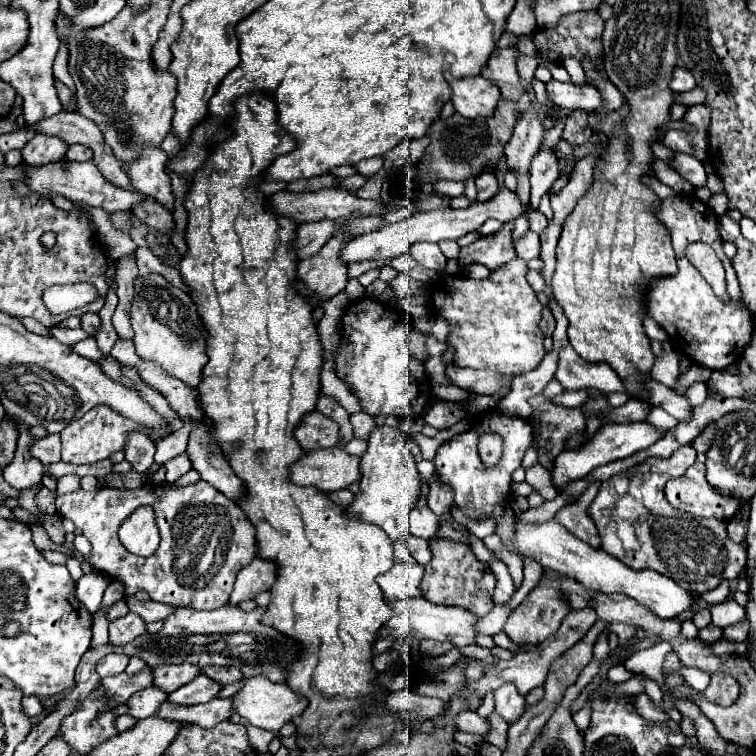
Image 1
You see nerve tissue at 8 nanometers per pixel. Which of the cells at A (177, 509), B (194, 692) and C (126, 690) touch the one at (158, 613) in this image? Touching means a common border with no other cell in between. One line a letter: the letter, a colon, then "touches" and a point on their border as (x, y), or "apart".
A: touches (164, 603)
B: apart
C: apart

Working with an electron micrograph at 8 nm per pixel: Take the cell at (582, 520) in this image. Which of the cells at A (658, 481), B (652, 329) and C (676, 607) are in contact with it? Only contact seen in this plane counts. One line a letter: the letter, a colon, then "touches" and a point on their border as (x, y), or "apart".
A: touches (592, 518)
B: apart
C: touches (575, 535)

